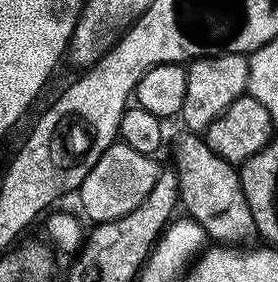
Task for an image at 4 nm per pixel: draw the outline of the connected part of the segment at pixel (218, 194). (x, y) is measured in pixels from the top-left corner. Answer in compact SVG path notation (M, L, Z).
M183 133L177 136L172 146L172 158L176 161L174 169L180 189L180 206L188 209L187 217L197 222L213 243L229 248L251 243L248 241L257 237L256 225L244 199L239 169L233 163L222 160L218 152L204 143L199 133Z

